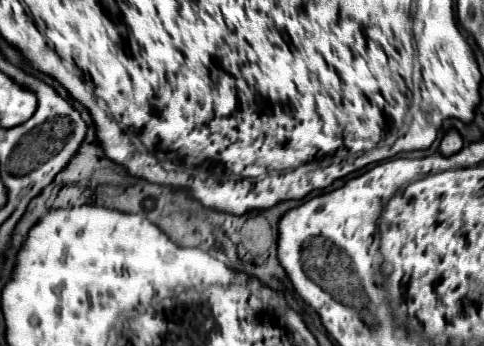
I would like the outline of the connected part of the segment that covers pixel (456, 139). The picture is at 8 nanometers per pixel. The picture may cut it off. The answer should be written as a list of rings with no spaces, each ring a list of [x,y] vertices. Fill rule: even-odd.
[[[450,130],[440,142],[440,154],[442,156],[456,154],[456,150],[462,150],[462,146],[464,146],[464,140],[460,138],[460,134],[456,130]]]

